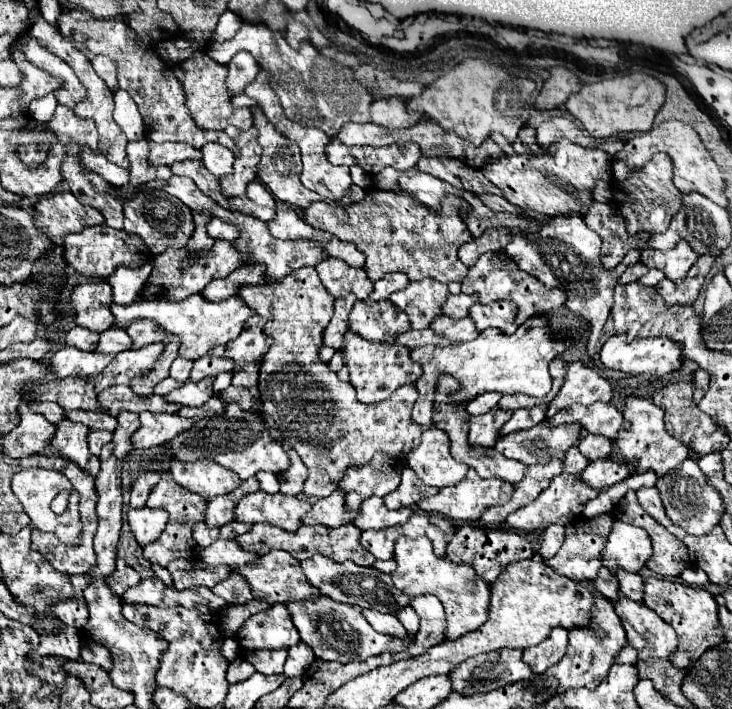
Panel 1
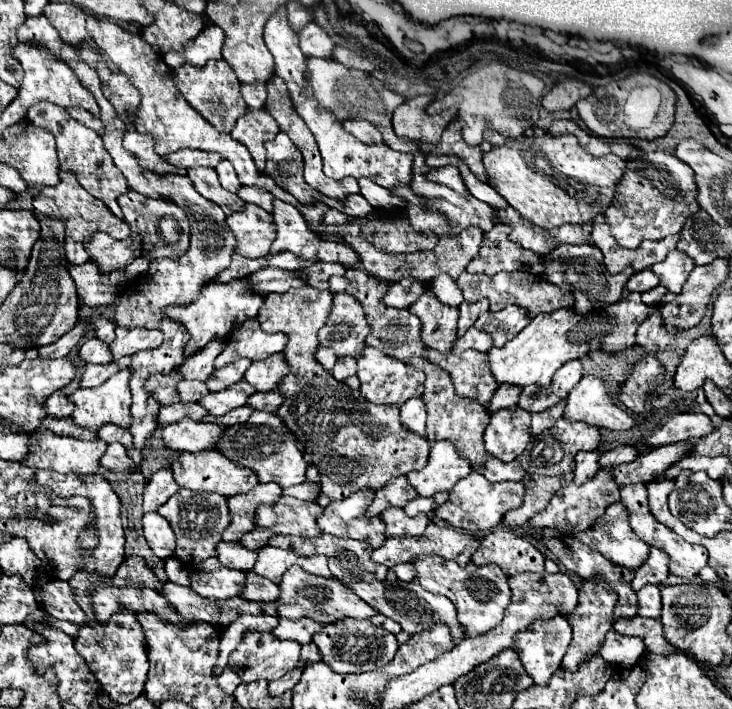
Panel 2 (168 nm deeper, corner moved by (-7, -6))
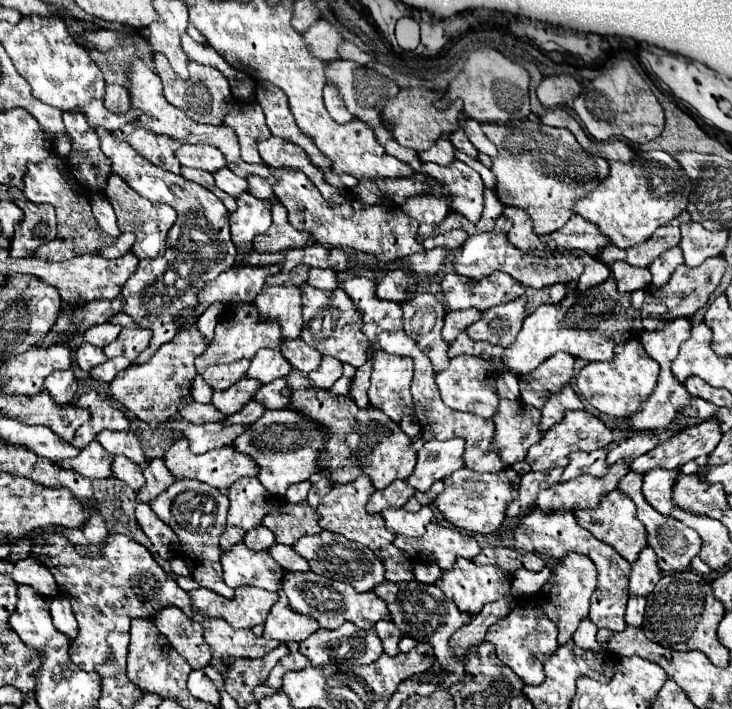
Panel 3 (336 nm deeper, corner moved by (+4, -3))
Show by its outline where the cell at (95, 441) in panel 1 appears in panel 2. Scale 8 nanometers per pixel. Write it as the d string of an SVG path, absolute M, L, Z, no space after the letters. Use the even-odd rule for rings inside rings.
M110 443L100 463L110 471L136 471L136 467L132 467L132 459L128 459L128 453L124 447L120 447L120 443Z

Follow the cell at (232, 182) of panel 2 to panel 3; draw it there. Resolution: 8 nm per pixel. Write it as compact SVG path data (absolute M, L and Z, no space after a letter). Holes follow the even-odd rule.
M219 168L217 172L213 172L213 178L215 178L217 188L221 188L227 194L231 194L233 198L237 198L241 192L247 190L245 180L239 178L239 176L235 176L229 168Z

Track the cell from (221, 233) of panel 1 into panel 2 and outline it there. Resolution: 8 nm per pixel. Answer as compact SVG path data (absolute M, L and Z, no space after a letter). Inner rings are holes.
M248 203L242 211L236 211L226 217L228 227L236 235L236 253L258 259L266 257L270 251L270 245L274 241L276 225L272 219L272 213L264 211L262 207L256 207Z

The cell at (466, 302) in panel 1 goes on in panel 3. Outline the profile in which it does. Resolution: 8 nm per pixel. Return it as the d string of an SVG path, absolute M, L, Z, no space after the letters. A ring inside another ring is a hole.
M467 308L467 310L449 310L445 314L445 326L443 326L443 338L447 342L453 342L459 332L463 332L469 324L473 324L481 312L477 308Z

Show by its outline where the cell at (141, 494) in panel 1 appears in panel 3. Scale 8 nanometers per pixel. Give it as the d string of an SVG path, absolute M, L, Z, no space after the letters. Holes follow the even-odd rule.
M161 458L147 462L143 466L143 476L145 476L145 486L137 492L137 500L143 504L149 504L151 500L155 500L175 482L173 476L169 476L169 470L165 468L165 462Z

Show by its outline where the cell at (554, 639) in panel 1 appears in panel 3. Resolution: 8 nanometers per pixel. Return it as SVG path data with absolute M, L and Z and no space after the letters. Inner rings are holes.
M521 600L513 604L513 612L505 618L493 624L485 636L491 644L497 648L497 656L501 662L505 662L525 684L541 684L545 678L543 674L543 662L557 650L557 626L545 616L539 604L527 604L527 600Z

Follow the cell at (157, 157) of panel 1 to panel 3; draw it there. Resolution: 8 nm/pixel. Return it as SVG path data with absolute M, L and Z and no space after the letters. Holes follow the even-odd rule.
M183 144L177 152L175 158L181 162L181 166L189 168L201 168L207 172L215 172L217 168L225 166L223 154L213 148L213 146L201 146L201 144Z

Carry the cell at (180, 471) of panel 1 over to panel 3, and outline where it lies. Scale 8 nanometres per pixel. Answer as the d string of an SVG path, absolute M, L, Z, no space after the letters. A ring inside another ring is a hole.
M177 440L165 454L165 464L169 468L169 472L177 478L177 480L183 480L183 478L195 478L199 482L205 482L221 492L225 492L237 478L251 478L251 476L257 476L259 468L257 464L245 456L245 454L239 454L235 452L231 446L225 446L225 448L215 448L215 450L209 450L205 454L191 454L185 440Z

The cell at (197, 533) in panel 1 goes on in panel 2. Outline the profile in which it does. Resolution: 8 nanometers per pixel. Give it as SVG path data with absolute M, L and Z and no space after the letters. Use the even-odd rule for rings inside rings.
M222 541L222 543L218 543L216 551L218 551L218 559L220 559L222 565L226 565L230 569L240 569L244 573L254 569L254 561L258 557L256 551L240 547L240 543L226 543L226 541Z

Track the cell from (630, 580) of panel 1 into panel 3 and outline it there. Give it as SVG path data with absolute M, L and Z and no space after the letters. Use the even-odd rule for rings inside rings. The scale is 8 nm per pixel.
M631 596L625 612L625 622L629 626L641 626L645 614L645 596Z

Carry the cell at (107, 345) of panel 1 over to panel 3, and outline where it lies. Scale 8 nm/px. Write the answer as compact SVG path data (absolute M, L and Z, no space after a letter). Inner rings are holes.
M123 328L119 332L119 336L111 344L107 344L103 348L103 354L107 358L125 356L129 360L135 360L137 354L143 352L149 346L149 340L151 340L151 332L149 330L143 330L143 328Z

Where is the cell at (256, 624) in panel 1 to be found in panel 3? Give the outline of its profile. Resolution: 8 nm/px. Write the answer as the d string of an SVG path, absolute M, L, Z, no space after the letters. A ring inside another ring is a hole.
M279 590L277 604L271 608L263 626L265 626L265 632L263 632L265 638L275 638L275 640L281 640L283 644L291 640L303 642L305 638L309 638L313 632L319 630L317 620L301 616L289 608L289 602L285 594L281 594L281 590Z

